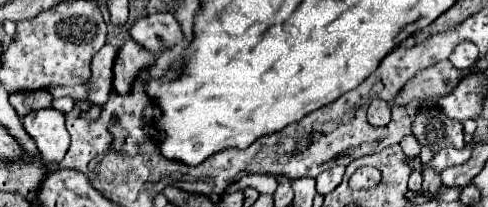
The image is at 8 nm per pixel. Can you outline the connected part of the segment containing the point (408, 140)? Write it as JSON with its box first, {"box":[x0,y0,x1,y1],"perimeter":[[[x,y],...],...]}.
{"box":[401,135,421,159],"perimeter":[[[407,135],[407,137],[401,141],[401,147],[403,147],[403,151],[405,151],[405,155],[407,155],[409,159],[419,157],[419,153],[421,153],[421,145],[419,145],[419,141],[417,141],[413,135]]]}

